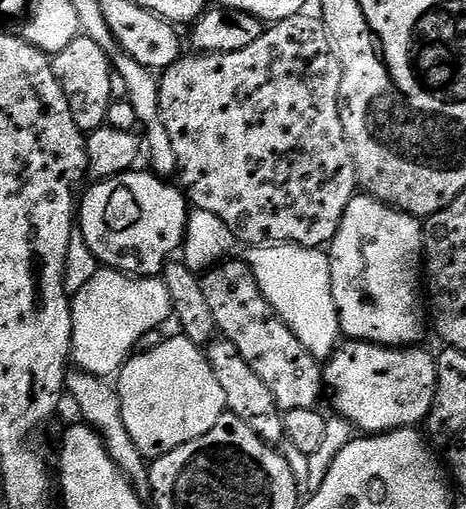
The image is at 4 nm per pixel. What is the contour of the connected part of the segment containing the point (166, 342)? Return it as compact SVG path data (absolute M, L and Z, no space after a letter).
M177 337L177 339L165 338L154 349L133 354L128 362L120 368L118 372L119 379L118 390L120 393L120 404L122 405L122 421L126 425L126 433L130 433L130 441L134 441L134 445L138 445L138 449L144 454L145 460L148 461L161 459L166 453L170 453L174 449L178 449L182 445L202 437L206 433L210 433L210 429L214 429L214 425L226 413L226 393L222 393L222 385L218 385L218 377L214 377L214 369L210 369L207 354L183 337Z

